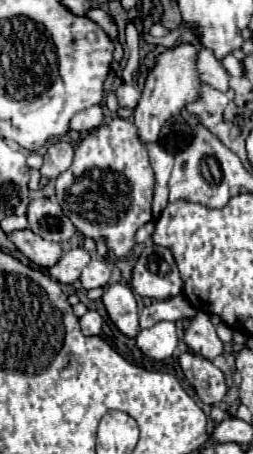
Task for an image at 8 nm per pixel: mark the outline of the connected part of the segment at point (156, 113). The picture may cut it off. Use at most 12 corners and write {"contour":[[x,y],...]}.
{"contour":[[194,45],[158,55],[134,109],[144,145],[198,99]]}

